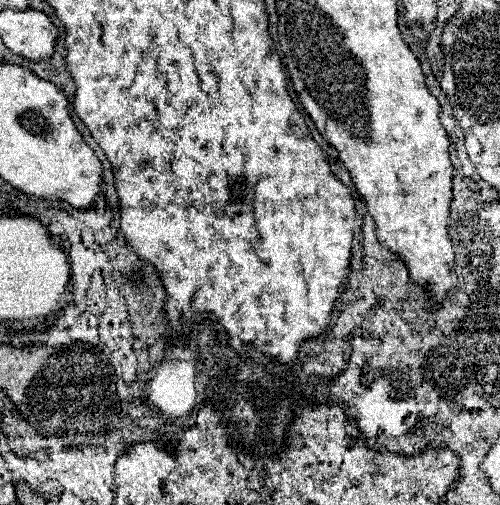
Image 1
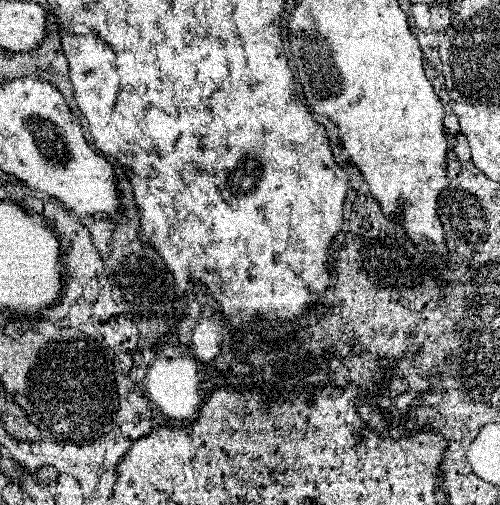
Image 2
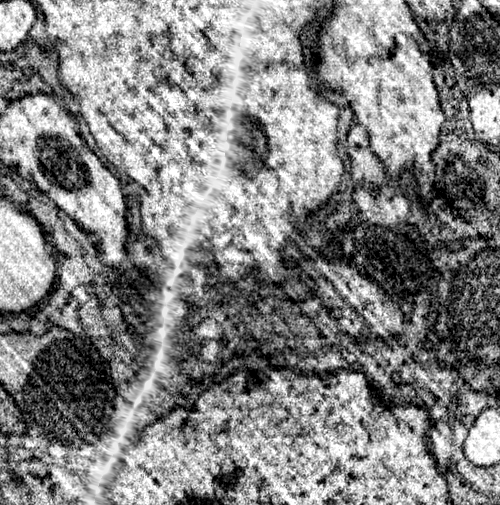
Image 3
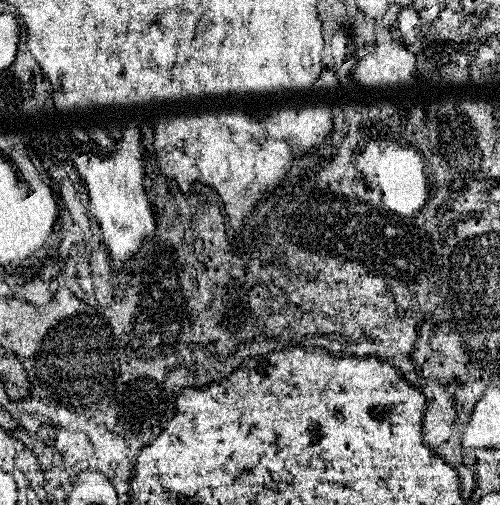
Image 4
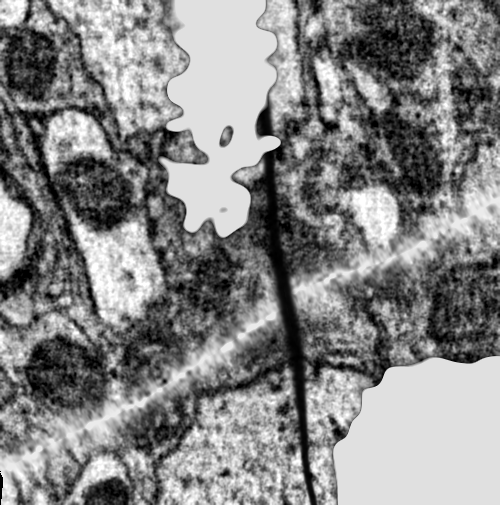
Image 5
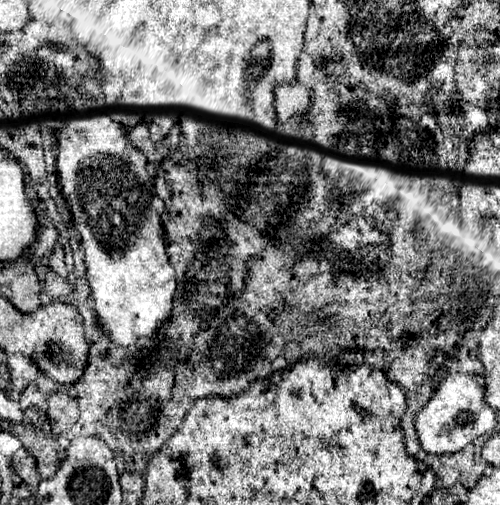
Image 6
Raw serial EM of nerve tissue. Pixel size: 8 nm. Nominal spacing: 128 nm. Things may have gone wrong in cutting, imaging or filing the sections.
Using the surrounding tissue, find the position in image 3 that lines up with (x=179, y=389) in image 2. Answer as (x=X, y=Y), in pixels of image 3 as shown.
(x=181, y=381)

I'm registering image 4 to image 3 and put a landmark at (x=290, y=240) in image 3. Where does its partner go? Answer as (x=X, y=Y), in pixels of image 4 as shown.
(x=297, y=222)

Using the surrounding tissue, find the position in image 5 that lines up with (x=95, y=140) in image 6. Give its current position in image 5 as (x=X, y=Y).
(x=91, y=156)

